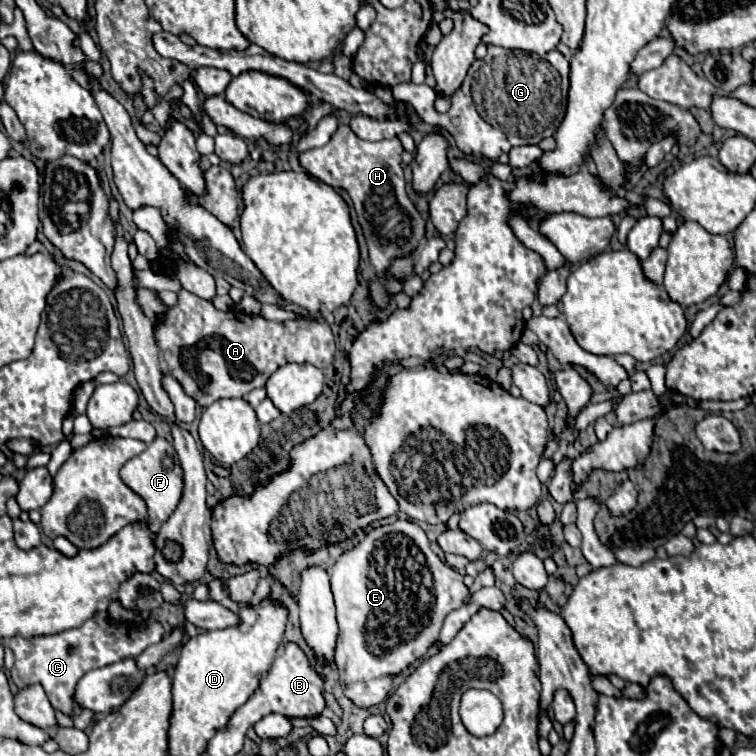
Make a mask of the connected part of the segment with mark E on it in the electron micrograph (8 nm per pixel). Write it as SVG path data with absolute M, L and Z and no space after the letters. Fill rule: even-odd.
M396 520L396 522L392 522L392 524L386 524L386 526L380 526L380 528L374 528L374 530L370 530L370 532L368 532L368 534L366 534L366 536L364 536L364 538L362 538L362 540L360 540L360 542L358 542L358 544L356 544L356 546L352 546L352 548L348 548L348 550L344 550L344 552L342 552L342 554L340 554L340 556L338 556L338 560L336 560L336 564L334 564L334 566L332 566L332 570L330 570L330 584L332 584L332 594L334 594L334 602L336 602L336 620L338 620L338 626L340 626L340 632L338 632L338 640L336 640L336 652L334 652L334 658L336 658L336 664L338 664L338 668L340 668L340 684L342 684L342 688L344 688L344 694L346 694L346 696L348 696L348 698L350 698L350 700L352 700L352 702L354 702L354 704L356 704L356 706L360 706L360 708L370 708L370 706L374 706L374 704L380 704L380 702L382 702L382 700L384 700L384 698L386 698L386 696L388 696L388 692L390 692L390 688L392 688L392 678L390 678L390 676L394 676L394 674L398 674L398 672L402 672L402 670L404 670L404 668L408 668L408 666L410 666L410 664L412 664L412 662L416 662L416 660L420 660L420 656L424 656L424 654L426 654L426 652L428 652L428 648L430 648L430 646L432 646L432 644L434 644L434 642L436 642L436 640L438 640L438 632L440 632L440 628L442 628L442 622L444 622L444 618L446 618L446 616L448 616L448 614L450 614L450 612L452 612L452 610L456 610L456 608L460 608L460 606L462 606L462 604L464 604L464 600L466 600L466 598L468 598L468 596L470 596L470 594L468 594L468 588L466 588L466 584L464 584L464 580L462 580L462 576L460 576L460 574L458 574L458 572L456 572L456 570L454 570L454 568L452 568L452 566L448 566L448 564L446 564L446 562L444 562L444 560L440 560L440 556L438 556L438 554L436 554L436 552L434 552L434 550L432 550L432 548L430 548L430 544L428 544L428 538L426 538L426 534L424 534L424 530L422 530L422 528L420 528L420 526L418 526L418 524L416 524L416 522L410 522L410 520ZM378 540L394 540L394 548L392 548L392 544L384 544L384 546L382 546L382 542L378 542Z

